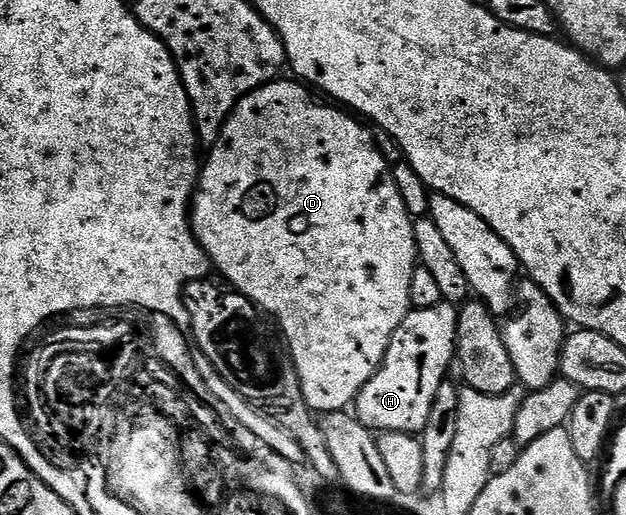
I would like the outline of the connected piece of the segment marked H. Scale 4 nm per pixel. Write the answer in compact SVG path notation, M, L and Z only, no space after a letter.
M442 303L426 309L410 308L409 314L395 331L385 352L385 361L355 402L355 416L377 433L403 431L420 435L427 427L435 391L447 380L445 373L455 361L457 352L457 311L453 303Z

